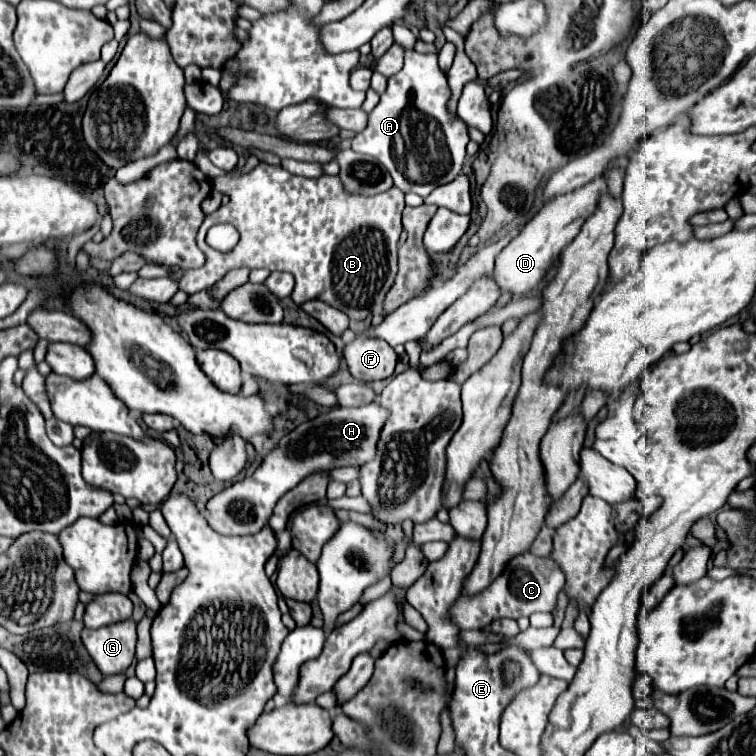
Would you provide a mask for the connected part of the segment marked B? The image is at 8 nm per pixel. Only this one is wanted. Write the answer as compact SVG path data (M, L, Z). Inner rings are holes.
M259 163L253 171L241 177L215 177L213 187L229 195L229 203L207 215L199 227L197 245L205 253L205 265L199 269L183 271L179 279L179 291L191 295L209 289L235 267L265 267L269 271L289 271L295 277L295 291L291 297L297 305L309 299L321 299L345 311L353 321L363 321L371 313L371 305L385 299L397 275L397 241L401 235L401 211L405 205L403 193L397 187L391 187L389 191L373 197L351 195L343 189L339 177L323 175L317 179L305 179L291 175L281 165L269 163ZM217 223L231 223L241 233L237 247L229 253L219 253L205 243L207 229Z

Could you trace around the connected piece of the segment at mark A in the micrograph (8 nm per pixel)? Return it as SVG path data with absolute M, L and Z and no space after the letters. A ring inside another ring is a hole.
M405 49L403 69L389 77L387 91L369 113L365 131L351 141L351 149L379 159L403 193L427 197L435 187L457 177L463 167L465 145L469 143L467 125L447 113L447 99L449 85L437 65L437 55Z

